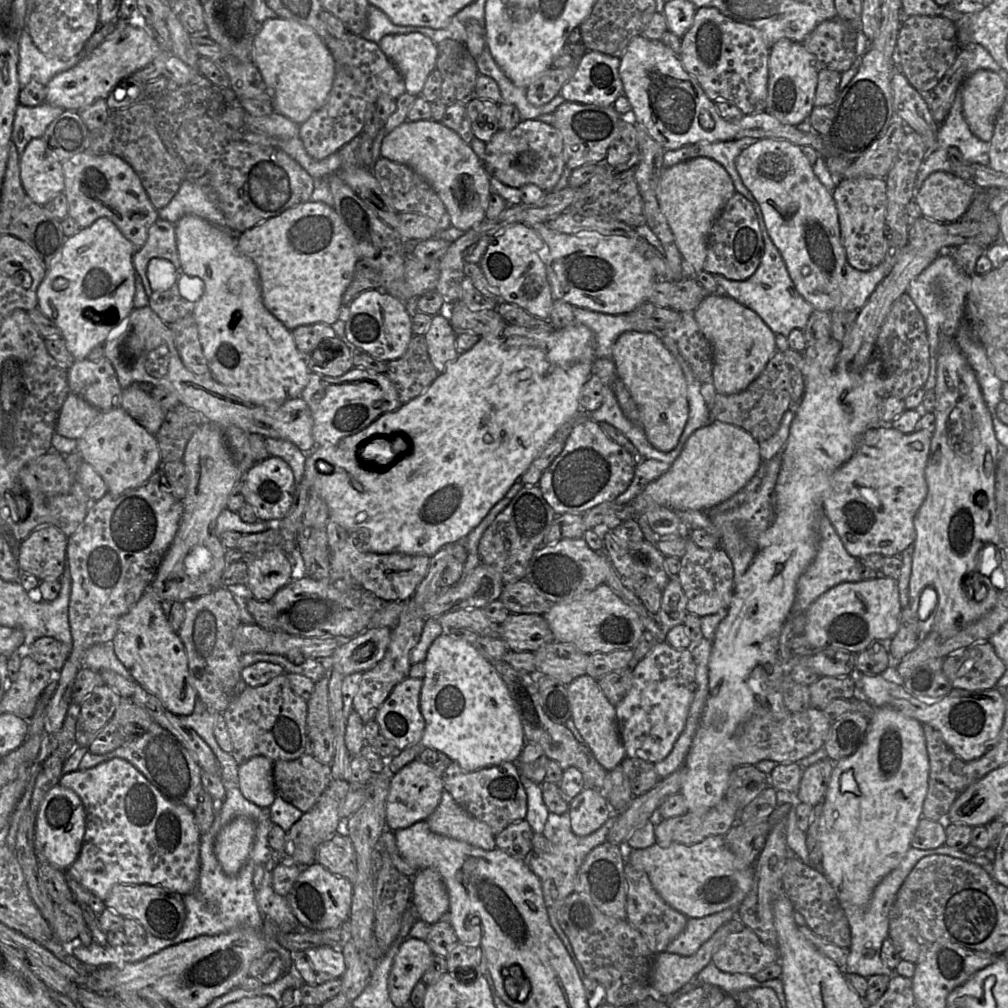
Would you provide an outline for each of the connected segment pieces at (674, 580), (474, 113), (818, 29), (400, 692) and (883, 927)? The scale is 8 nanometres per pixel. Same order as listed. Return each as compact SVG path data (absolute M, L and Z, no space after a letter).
M672 576L662 592L657 619L665 630L683 624L687 614L687 597L677 576Z
M475 97L466 107L474 136L487 143L499 130L500 104Z
M839 17L818 24L802 44L814 55L819 71L829 69L843 73L858 58L857 31Z
M407 677L395 686L376 715L380 734L399 751L417 744L423 736L425 719L420 709L422 687L423 679Z
M946 844L928 850L920 850L911 846L899 865L887 874L875 887L867 906L859 907L852 904L842 905L851 931L851 944L849 946L850 953L846 965L842 968L844 973L854 973L865 978L875 974L887 975L891 978L896 974L895 970L890 969L883 963L880 955L883 941L889 937L889 912L896 899L898 890L909 873L920 859L930 855L947 855L977 864L994 878L994 863L984 856L970 856L962 850L954 849Z

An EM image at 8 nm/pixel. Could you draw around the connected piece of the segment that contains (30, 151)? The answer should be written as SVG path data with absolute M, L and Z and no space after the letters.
M42 137L30 140L20 155L20 179L27 195L42 206L64 191L62 162L55 157Z

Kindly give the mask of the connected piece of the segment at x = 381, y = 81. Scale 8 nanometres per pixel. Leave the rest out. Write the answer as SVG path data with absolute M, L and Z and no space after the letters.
M351 32L326 43L335 62L335 76L326 103L311 117L299 125L300 139L307 154L322 160L339 151L363 132L365 111L370 103L376 103L382 94L397 99L406 92L405 82L396 66L381 51L379 44L368 41Z

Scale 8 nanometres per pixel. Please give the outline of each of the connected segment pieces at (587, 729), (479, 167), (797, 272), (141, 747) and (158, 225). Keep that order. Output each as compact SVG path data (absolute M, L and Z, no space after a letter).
M585 674L567 685L572 718L580 734L586 741L597 761L608 771L622 763L626 751L621 740L616 718L616 706L612 705L603 693L598 681Z
M434 120L405 121L382 142L381 157L404 164L426 180L444 203L451 225L466 232L486 218L492 192L484 162L458 133Z
M757 139L737 157L736 169L743 184L758 202L767 232L780 252L798 293L814 310L829 314L834 310L859 311L892 268L882 261L873 270L860 271L848 263L832 193L819 181L802 148L787 140Z
M153 723L149 731L143 735L111 752L95 755L87 750L79 764L79 769L87 770L112 758L122 758L130 762L170 802L184 805L191 811L197 806L198 796L203 790L202 769L180 741L157 723Z
M158 218L151 225L144 246L136 251L132 260L135 271L142 280L148 298L152 295L152 289L147 277L147 268L150 260L154 258L168 260L175 267L177 274L180 272L175 227L171 222L161 218Z

